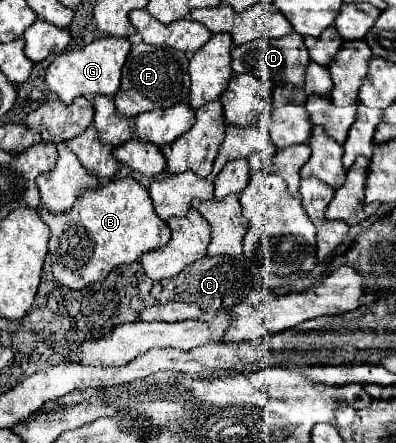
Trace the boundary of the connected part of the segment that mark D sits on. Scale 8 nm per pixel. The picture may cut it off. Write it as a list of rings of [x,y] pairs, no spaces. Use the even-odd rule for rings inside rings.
[[[290,34],[286,38],[260,38],[232,50],[232,70],[236,74],[252,74],[260,78],[266,86],[278,86],[284,82],[300,84],[302,72],[306,70],[308,62],[310,62],[308,50],[302,42],[302,36],[296,42],[296,34]]]

